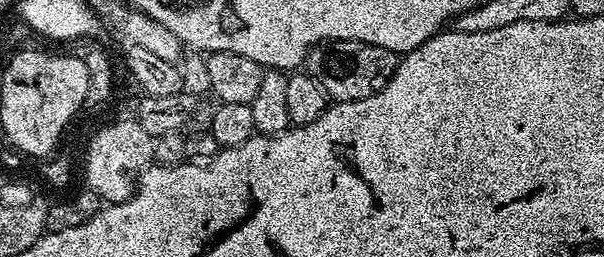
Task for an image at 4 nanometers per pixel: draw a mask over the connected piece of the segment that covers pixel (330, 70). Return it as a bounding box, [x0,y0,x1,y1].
[304,40,400,102]

